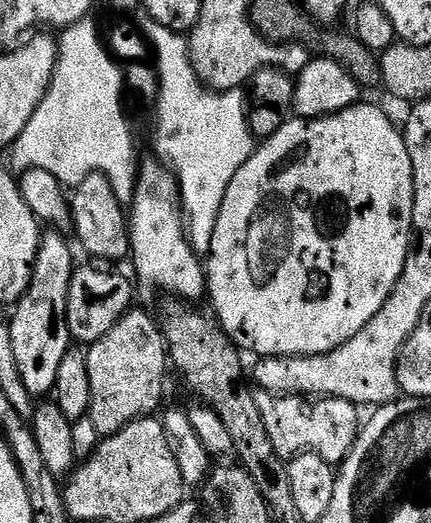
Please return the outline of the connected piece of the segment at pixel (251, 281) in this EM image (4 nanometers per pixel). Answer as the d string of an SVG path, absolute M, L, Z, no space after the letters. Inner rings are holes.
M359 103L327 117L287 119L280 131L265 138L232 175L228 191L224 191L224 203L216 219L216 231L212 231L212 247L204 261L208 301L214 304L213 316L218 325L238 346L247 353L264 357L307 357L324 355L336 347L348 343L352 335L364 331L364 327L384 307L394 293L396 283L404 271L404 263L412 248L414 231L414 168L412 155L408 155L406 139L401 128L390 122L390 117L374 105Z

